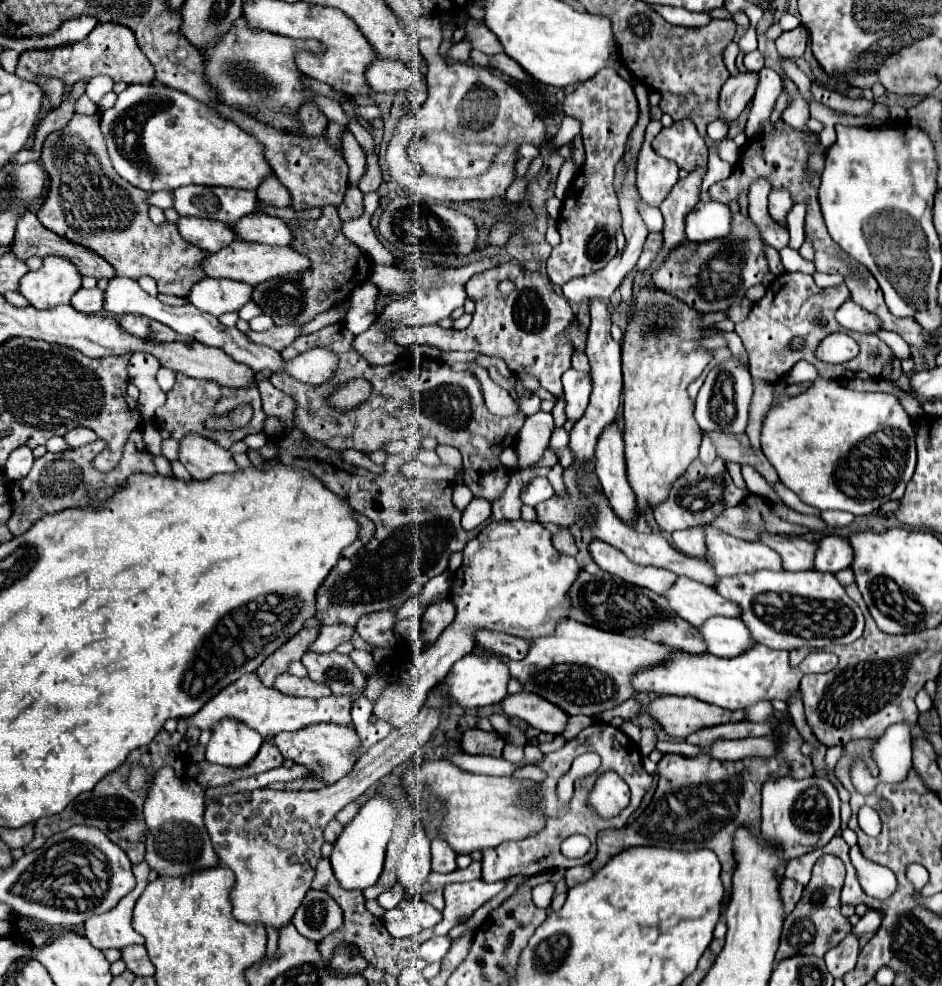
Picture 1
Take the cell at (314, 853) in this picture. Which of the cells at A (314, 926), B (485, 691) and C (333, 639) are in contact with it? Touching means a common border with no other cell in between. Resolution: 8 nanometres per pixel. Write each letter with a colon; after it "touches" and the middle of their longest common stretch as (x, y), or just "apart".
A: touches (299, 904)
B: touches (447, 690)
C: apart

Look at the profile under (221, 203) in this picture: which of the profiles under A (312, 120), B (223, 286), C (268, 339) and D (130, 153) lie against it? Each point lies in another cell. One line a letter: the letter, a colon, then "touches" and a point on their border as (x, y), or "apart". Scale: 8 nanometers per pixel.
A: apart
B: apart
C: apart
D: touches (214, 185)

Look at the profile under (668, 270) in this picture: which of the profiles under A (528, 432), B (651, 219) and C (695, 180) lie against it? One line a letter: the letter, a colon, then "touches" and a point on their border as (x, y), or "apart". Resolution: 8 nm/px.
A: apart
B: apart
C: touches (666, 256)

